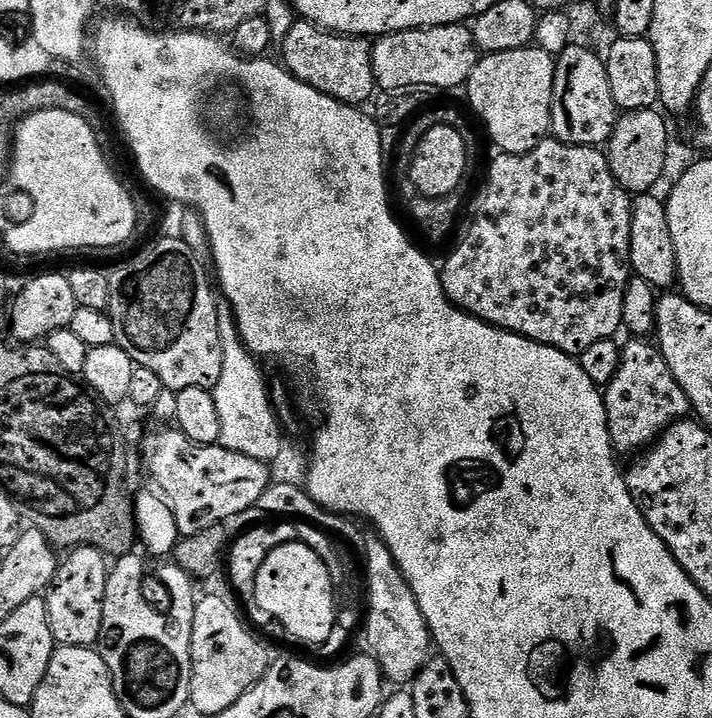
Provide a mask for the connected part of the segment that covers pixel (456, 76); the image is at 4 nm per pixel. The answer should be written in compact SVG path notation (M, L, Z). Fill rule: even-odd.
M467 23L395 32L379 37L372 46L374 78L381 92L403 93L412 90L408 88L463 89L477 59L476 40Z

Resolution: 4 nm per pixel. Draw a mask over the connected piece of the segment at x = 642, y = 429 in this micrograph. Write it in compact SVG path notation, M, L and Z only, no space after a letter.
M648 338L629 340L620 354L618 374L614 374L614 378L603 389L612 446L620 454L632 452L635 448L643 449L649 442L655 441L665 428L677 424L692 412L692 403L686 398L686 390L678 386L678 378L674 378L670 366L666 366L666 358L659 347Z

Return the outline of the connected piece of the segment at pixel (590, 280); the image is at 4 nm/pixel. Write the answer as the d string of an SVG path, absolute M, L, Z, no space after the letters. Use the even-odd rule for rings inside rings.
M555 138L541 140L534 150L526 154L497 155L497 160L488 168L488 177L476 196L476 205L472 208L472 221L460 240L460 245L453 250L440 272L440 285L444 293L448 295L448 301L455 308L468 312L471 316L477 316L495 328L505 328L508 332L516 332L527 340L537 340L540 344L548 344L559 352L565 352L568 356L579 357L589 346L599 340L613 339L623 325L623 299L626 297L628 281L634 276L632 263L630 262L630 226L632 225L633 197L614 178L612 167L607 155L599 147L587 144L564 144Z

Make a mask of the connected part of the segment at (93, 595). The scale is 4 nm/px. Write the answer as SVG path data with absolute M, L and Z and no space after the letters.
M73 548L59 561L56 573L46 592L48 621L57 645L70 648L91 648L100 639L102 606L106 598L109 561L96 548Z

